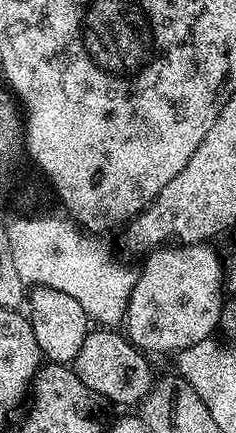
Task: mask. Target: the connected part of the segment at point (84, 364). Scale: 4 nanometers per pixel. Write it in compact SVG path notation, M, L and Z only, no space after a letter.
M116 330L89 331L82 342L82 350L78 350L76 360L70 367L90 390L105 401L113 400L116 404L139 405L147 396L154 383L152 364L147 355L133 346L127 335L116 333Z

